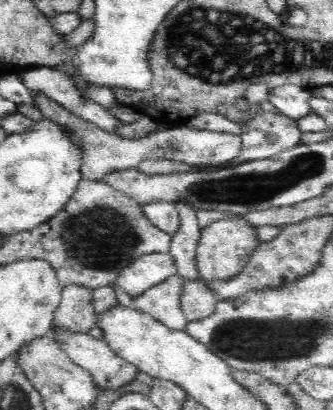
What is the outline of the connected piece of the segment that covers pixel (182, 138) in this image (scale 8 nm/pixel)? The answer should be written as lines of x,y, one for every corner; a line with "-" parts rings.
33,95
37,108
41,113
59,126
60,131
66,133
66,137
76,145
80,153
81,180
99,180
108,171
122,170
137,166
143,158
167,158
179,160
191,165
207,166
221,165
235,159
242,150
242,137
229,131
209,131
187,127
184,123
174,124
174,128
151,133
140,138
127,138
108,132
103,128
81,119
51,101
44,95

